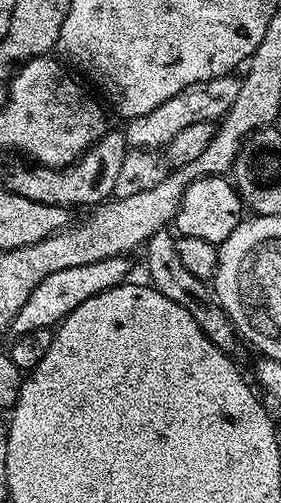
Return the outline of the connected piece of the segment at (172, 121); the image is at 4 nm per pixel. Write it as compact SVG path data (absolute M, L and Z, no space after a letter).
M235 74L212 80L198 80L193 82L193 86L185 86L181 94L173 94L173 98L161 102L161 106L149 110L149 114L130 117L126 121L127 128L125 127L128 145L132 149L163 150L169 142L173 142L176 134L181 134L181 130L186 130L188 126L194 126L196 122L222 120L223 115L233 106L233 102L237 102L239 81L240 77Z

